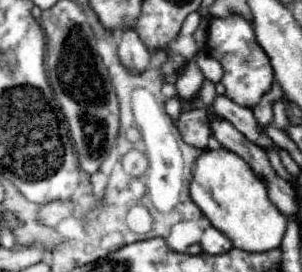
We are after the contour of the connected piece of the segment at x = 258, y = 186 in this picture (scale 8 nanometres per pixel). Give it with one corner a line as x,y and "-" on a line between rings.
206,149
194,165
190,197
210,219
210,223
232,239
234,247
258,253
280,247
286,233
286,217
268,199
266,185
236,153
230,153
226,149

